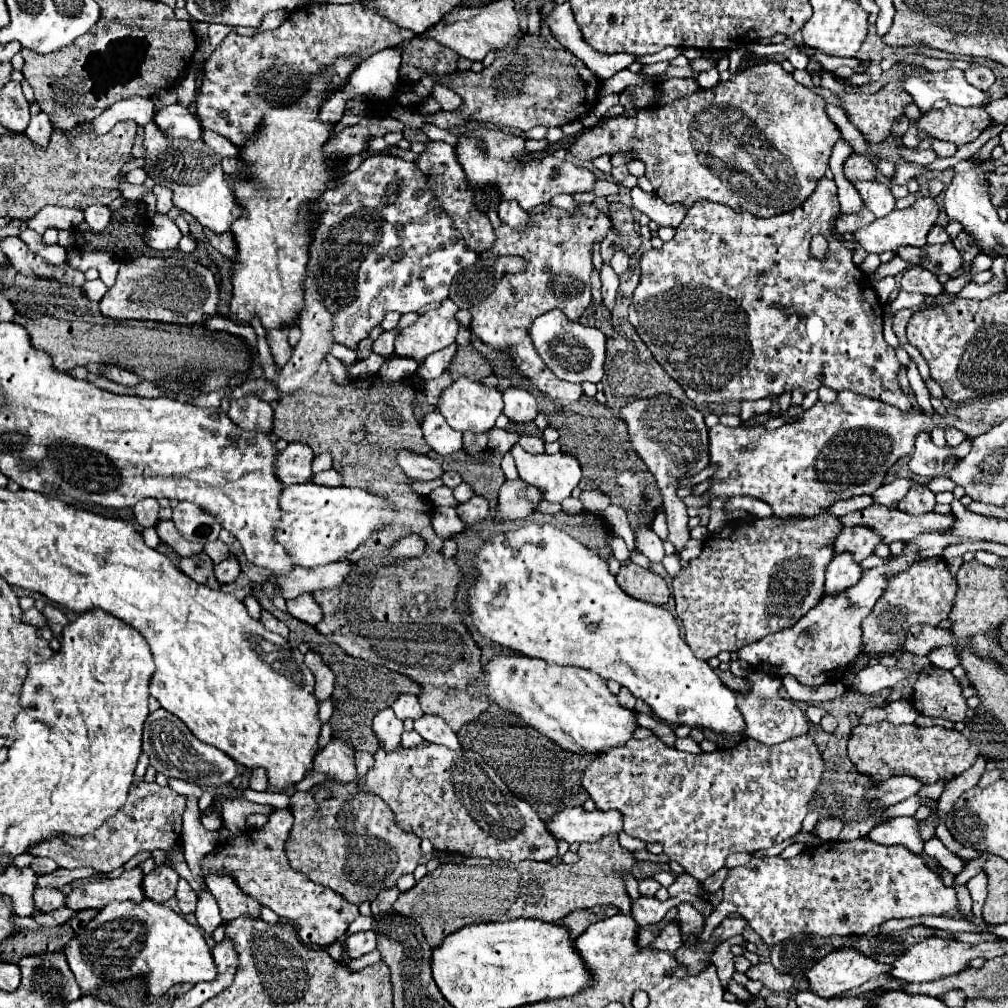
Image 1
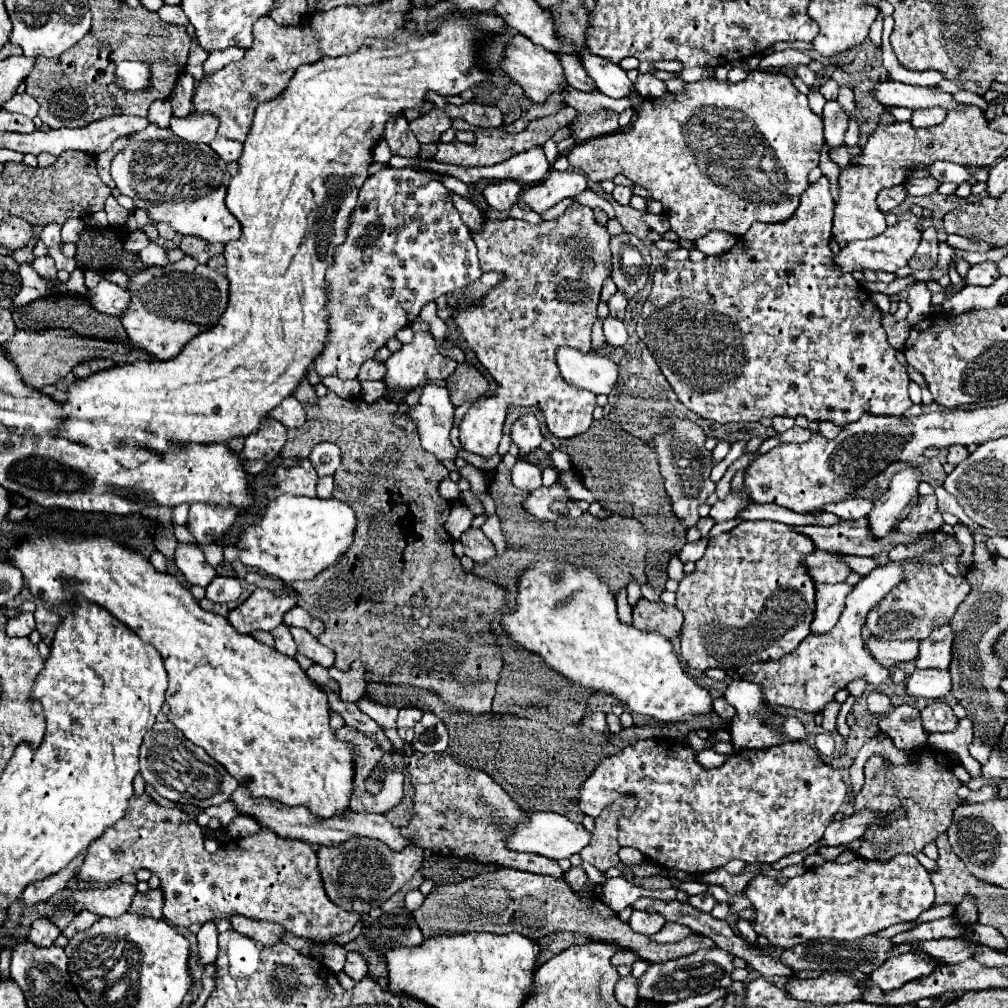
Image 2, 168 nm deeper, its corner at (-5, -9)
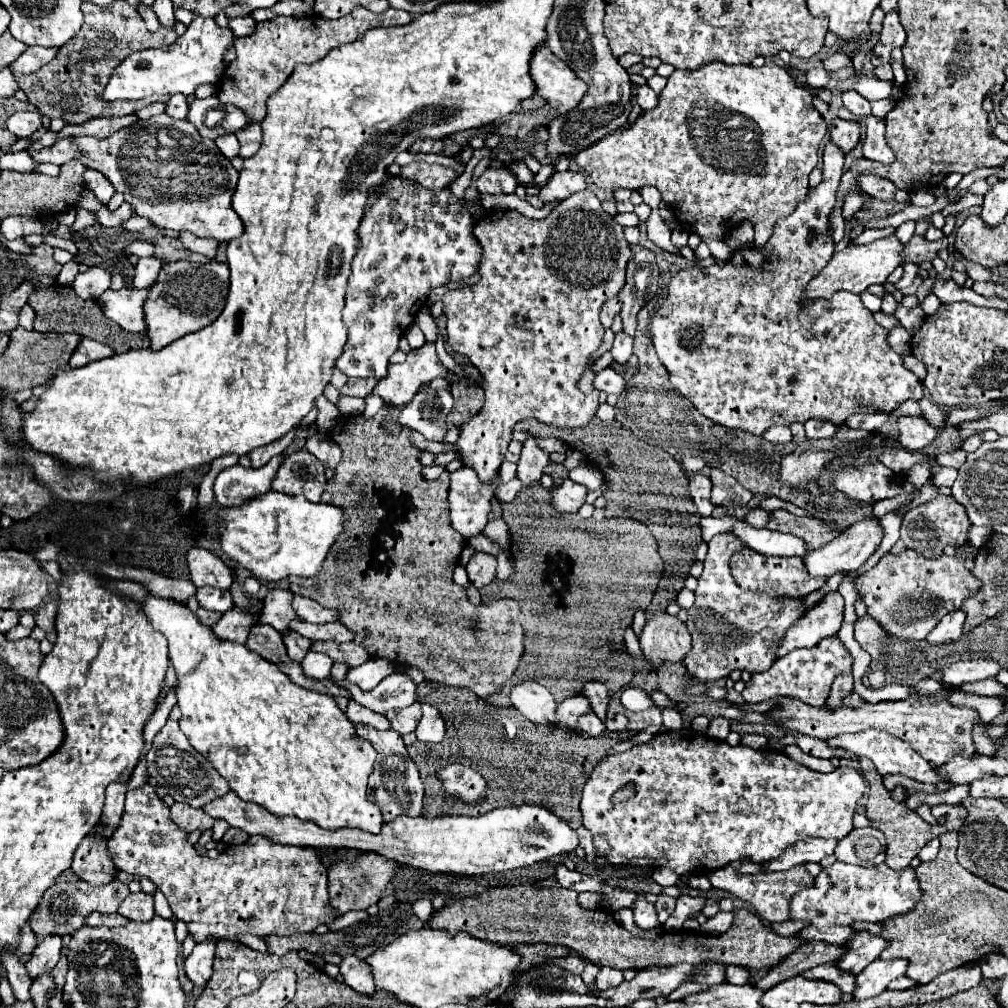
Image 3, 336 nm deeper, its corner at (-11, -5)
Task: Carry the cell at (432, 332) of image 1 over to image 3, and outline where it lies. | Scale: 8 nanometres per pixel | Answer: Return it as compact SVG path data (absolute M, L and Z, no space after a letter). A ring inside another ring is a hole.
M424 344L418 350L410 350L406 362L390 364L388 378L378 382L372 394L380 396L386 406L406 406L422 384L434 378L446 378L448 370L436 356L434 344Z

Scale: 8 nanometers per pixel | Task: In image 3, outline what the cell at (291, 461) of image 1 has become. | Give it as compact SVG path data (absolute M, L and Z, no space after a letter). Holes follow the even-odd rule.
M298 450L290 454L284 464L280 466L272 490L290 494L290 496L306 496L310 502L320 502L320 494L324 492L324 470L310 472L310 464L316 462L316 458L308 450Z

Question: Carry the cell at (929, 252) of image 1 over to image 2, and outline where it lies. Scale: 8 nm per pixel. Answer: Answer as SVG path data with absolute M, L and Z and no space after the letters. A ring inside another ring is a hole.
M982 262L976 266L970 266L966 274L966 284L976 284L976 286L990 286L998 278L998 270L994 262Z

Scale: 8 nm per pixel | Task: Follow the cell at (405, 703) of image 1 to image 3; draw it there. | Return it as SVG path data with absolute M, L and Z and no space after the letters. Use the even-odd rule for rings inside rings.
M414 702L412 706L402 708L402 710L388 710L384 716L388 718L390 728L394 728L400 736L410 734L410 732L416 730L418 718L422 716L422 712L420 712L420 702Z

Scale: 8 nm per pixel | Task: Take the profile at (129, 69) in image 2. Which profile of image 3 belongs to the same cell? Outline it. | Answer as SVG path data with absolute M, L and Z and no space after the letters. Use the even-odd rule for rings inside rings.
M194 16L188 30L176 38L172 46L142 50L126 58L110 76L104 92L98 94L100 100L140 100L152 94L184 94L190 96L196 86L212 84L222 78L222 56L228 46L234 44L234 34L230 28L222 30L214 18Z

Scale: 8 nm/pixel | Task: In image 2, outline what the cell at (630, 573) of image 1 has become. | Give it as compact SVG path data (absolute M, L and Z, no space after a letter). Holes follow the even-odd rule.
M640 598L636 606L632 606L632 616L636 628L640 630L656 630L666 634L668 640L674 640L680 634L682 626L682 612L676 606L668 606L664 602L650 602Z

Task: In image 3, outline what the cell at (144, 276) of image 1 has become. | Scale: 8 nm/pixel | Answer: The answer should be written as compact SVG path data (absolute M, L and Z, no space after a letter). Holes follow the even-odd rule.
M172 262L170 266L162 266L160 278L150 288L150 296L144 304L146 324L148 324L148 338L152 350L162 350L170 342L198 332L210 326L226 304L228 296L228 264L208 262L208 264L194 264L194 262Z

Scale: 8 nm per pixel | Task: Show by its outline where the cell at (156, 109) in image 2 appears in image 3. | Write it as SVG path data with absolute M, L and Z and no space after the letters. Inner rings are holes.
M152 102L148 106L144 106L142 110L136 112L138 118L150 118L150 116L156 116L156 114L162 114L164 112L164 104L162 102Z

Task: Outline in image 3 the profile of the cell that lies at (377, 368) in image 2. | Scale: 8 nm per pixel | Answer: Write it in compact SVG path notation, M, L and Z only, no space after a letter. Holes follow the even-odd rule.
M350 378L346 382L346 386L340 390L340 394L354 396L354 398L366 398L376 384L378 384L378 380L372 380L372 378Z

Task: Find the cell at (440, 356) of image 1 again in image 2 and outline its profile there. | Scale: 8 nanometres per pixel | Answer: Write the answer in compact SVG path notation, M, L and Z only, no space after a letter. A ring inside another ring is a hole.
M426 384L417 404L408 410L408 416L418 422L422 448L440 460L456 460L458 456L450 442L454 411L447 388L434 384Z

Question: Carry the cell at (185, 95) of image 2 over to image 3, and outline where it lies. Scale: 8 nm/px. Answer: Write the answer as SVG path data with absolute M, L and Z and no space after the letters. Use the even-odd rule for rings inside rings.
M182 94L172 96L166 102L166 114L170 114L176 120L186 120L186 116L188 116L188 102L186 102L186 98L182 98Z

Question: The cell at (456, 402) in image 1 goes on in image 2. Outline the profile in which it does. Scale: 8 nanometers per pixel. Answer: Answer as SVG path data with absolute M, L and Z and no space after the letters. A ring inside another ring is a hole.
M574 204L566 210L564 216L560 218L554 218L554 220L548 220L548 222L542 222L542 224L530 224L526 220L512 220L512 218L506 218L506 220L490 220L484 222L484 230L480 234L472 234L476 246L478 246L478 258L480 258L480 267L483 272L504 272L506 278L494 288L488 292L488 296L480 302L480 306L472 308L472 310L462 310L462 312L456 312L454 314L454 320L456 320L456 326L460 328L460 338L464 338L468 342L468 346L476 352L478 360L482 362L482 366L496 378L498 382L498 392L492 396L492 398L482 398L478 404L474 404L466 418L468 422L464 424L464 428L472 430L472 432L460 432L460 444L464 450L468 452L474 452L474 454L480 454L480 456L494 456L496 450L498 450L498 442L502 438L502 426L504 426L504 418L506 418L506 412L508 412L508 406L510 404L516 404L516 406L538 406L544 416L546 416L546 424L548 424L548 430L558 436L558 438L570 438L570 436L576 436L576 434L582 434L590 428L592 424L592 410L596 408L596 394L592 392L586 392L586 390L576 390L574 386L568 386L568 382L564 382L564 378L560 378L560 372L558 372L558 366L556 366L556 346L562 346L562 344L568 344L568 346L574 346L578 350L590 350L590 328L592 328L592 322L596 318L596 306L600 302L600 290L602 290L602 284L606 280L606 276L610 274L612 266L610 266L610 234L606 230L606 226L598 224L594 214L592 214L592 208L588 206L582 206L582 204Z

